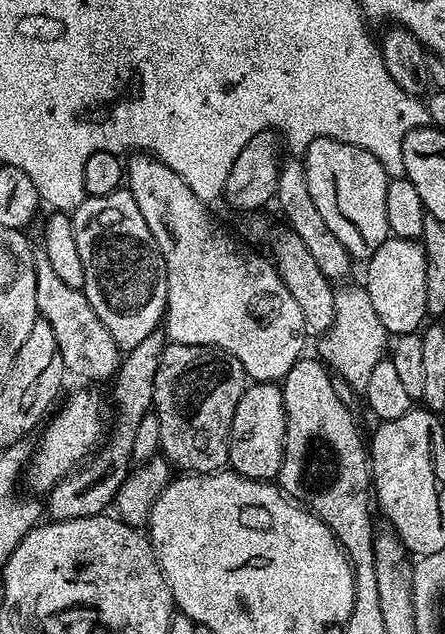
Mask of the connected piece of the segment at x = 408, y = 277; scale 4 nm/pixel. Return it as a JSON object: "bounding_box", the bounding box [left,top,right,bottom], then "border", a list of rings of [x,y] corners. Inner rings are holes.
{"bounding_box":[363,238,427,337],"border":[[[387,238],[379,249],[375,249],[366,267],[369,268],[365,271],[363,286],[386,332],[393,337],[420,332],[427,319],[427,261],[420,242],[415,239]]]}

